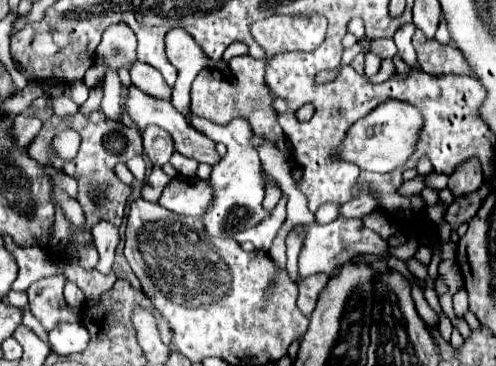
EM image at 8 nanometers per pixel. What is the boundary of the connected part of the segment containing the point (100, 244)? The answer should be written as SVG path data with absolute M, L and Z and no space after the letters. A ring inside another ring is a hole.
M101 221L99 225L93 227L93 237L95 237L95 247L99 251L99 265L95 269L103 275L109 275L115 257L115 247L119 243L117 227L107 221Z

